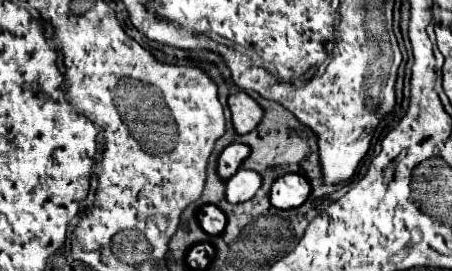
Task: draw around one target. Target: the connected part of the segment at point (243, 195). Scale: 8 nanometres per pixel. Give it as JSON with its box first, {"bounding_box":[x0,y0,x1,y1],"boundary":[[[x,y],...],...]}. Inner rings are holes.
{"bounding_box":[225,169,261,203],"boundary":[[[239,169],[231,179],[225,181],[225,199],[229,203],[245,203],[247,199],[253,199],[259,187],[261,187],[259,173]]]}

